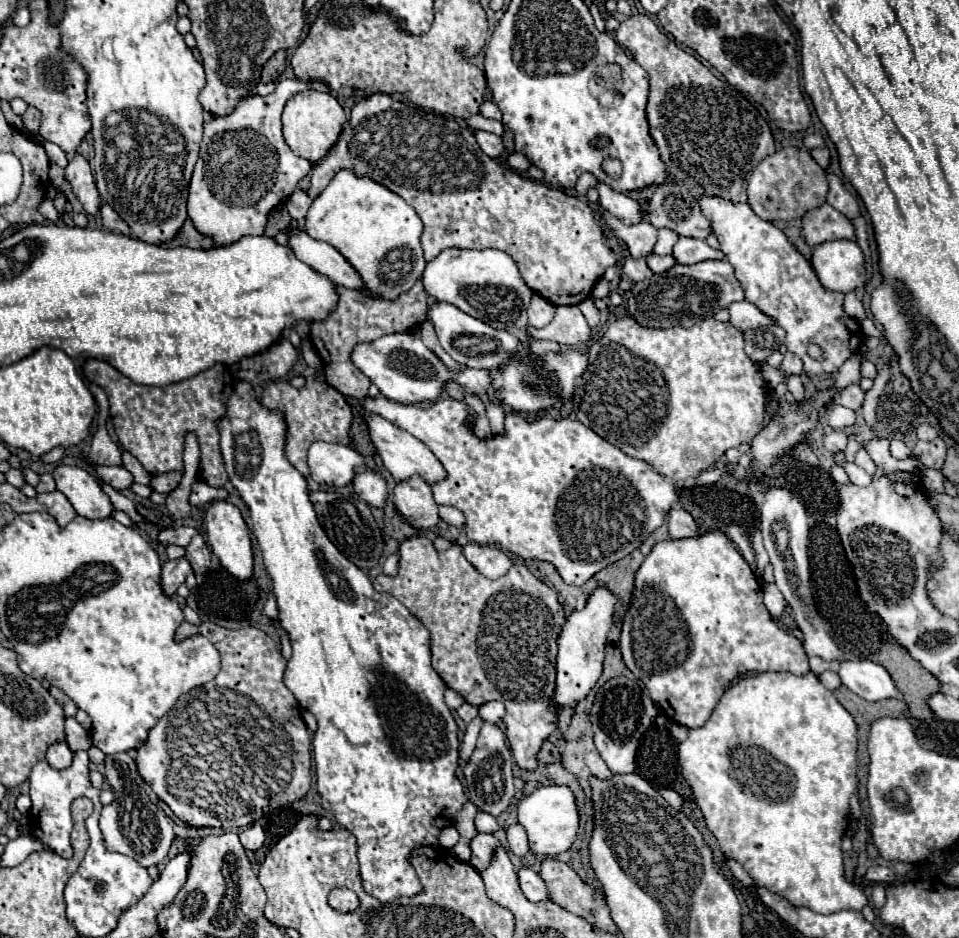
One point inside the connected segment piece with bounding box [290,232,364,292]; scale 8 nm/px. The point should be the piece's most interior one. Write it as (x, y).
(324, 258)

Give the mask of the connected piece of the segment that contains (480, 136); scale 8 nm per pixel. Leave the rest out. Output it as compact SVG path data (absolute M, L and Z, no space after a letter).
M476 132L476 142L480 146L480 150L484 154L488 154L490 158L496 158L504 152L504 144L502 144L502 138L496 136L496 134L490 134L490 132Z

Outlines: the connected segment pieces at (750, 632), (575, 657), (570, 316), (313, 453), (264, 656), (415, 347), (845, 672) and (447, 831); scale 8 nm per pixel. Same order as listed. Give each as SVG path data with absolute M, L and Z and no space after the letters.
M706 532L702 536L696 538L684 538L684 540L666 540L666 542L658 542L652 552L646 556L646 560L642 562L640 570L636 572L636 586L634 586L634 594L632 594L632 602L630 608L624 616L624 624L622 624L622 638L620 638L620 650L624 656L626 666L630 668L630 672L644 682L644 686L650 692L650 698L672 718L676 720L680 726L686 728L700 728L702 724L706 724L706 720L710 718L712 710L716 708L718 700L722 698L724 690L732 684L732 680L744 676L746 672L792 672L796 676L804 676L810 672L808 666L808 656L804 652L804 644L800 638L796 638L794 634L782 630L778 626L778 622L774 622L774 618L770 616L770 612L766 610L764 602L762 602L762 586L758 584L752 568L748 566L748 562L742 558L742 554L734 548L734 544L720 532Z
M596 588L582 610L574 610L568 618L566 624L562 626L562 632L558 636L558 664L556 664L556 692L554 692L554 708L562 706L574 706L586 694L592 690L596 680L602 674L602 660L604 660L604 648L606 648L606 638L612 626L612 616L614 616L614 604L618 598L606 588Z
M558 306L554 320L542 328L528 328L528 336L554 340L560 346L578 346L590 338L590 326L578 306Z
M314 442L308 450L312 478L320 486L346 486L354 480L356 468L366 464L366 458L354 448L330 442Z
M182 622L176 640L184 640L192 634L206 636L218 648L222 670L212 682L180 696L170 712L158 720L148 740L136 750L136 766L152 792L166 802L182 822L196 828L244 828L260 820L266 812L306 796L312 780L310 734L302 720L298 700L282 682L286 660L268 634L252 626L228 630L214 622L202 622L200 626Z
M394 334L394 336L382 336L374 340L374 344L358 344L352 352L352 362L356 368L360 368L372 384L380 388L380 392L400 404L420 404L420 402L436 402L442 392L444 384L454 380L460 386L464 386L468 392L476 396L484 396L490 390L490 378L486 370L448 370L442 360L428 350L422 340L414 334Z
M844 660L838 664L842 684L864 700L876 702L886 698L900 698L900 692L888 670L870 660Z
M450 826L450 828L444 828L444 830L442 830L442 836L440 836L440 844L442 844L442 846L452 848L458 840L460 840L460 834L458 834L458 830L456 830L454 826Z

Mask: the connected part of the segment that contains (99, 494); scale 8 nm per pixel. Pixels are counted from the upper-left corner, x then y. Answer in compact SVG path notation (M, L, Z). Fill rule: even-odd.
M58 466L54 470L56 488L70 500L74 510L90 520L108 518L114 506L92 472L78 466Z

